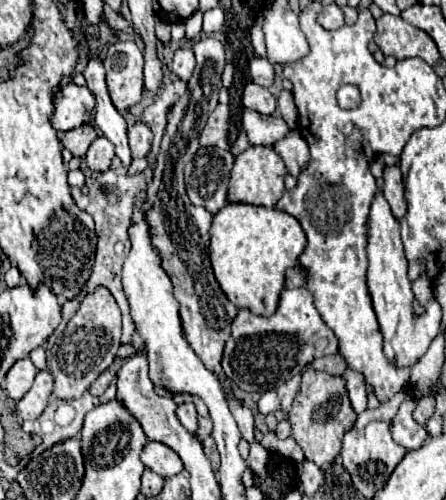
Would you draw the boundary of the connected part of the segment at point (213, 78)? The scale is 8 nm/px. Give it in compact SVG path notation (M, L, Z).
M202 38L194 44L192 50L196 54L196 70L188 80L186 94L174 104L174 108L168 114L168 124L158 152L158 162L154 166L154 182L146 190L148 200L154 204L148 212L148 222L154 248L162 256L162 268L168 272L174 286L174 296L180 302L180 318L186 330L186 338L204 362L204 366L212 370L216 376L220 376L220 358L224 342L230 336L230 324L236 318L236 312L234 304L220 290L208 260L208 230L212 226L212 214L200 206L194 206L188 200L182 170L200 148L198 134L204 128L204 122L208 122L208 114L212 114L212 110L218 104L218 92L222 88L220 76L224 68L224 48L216 38Z

